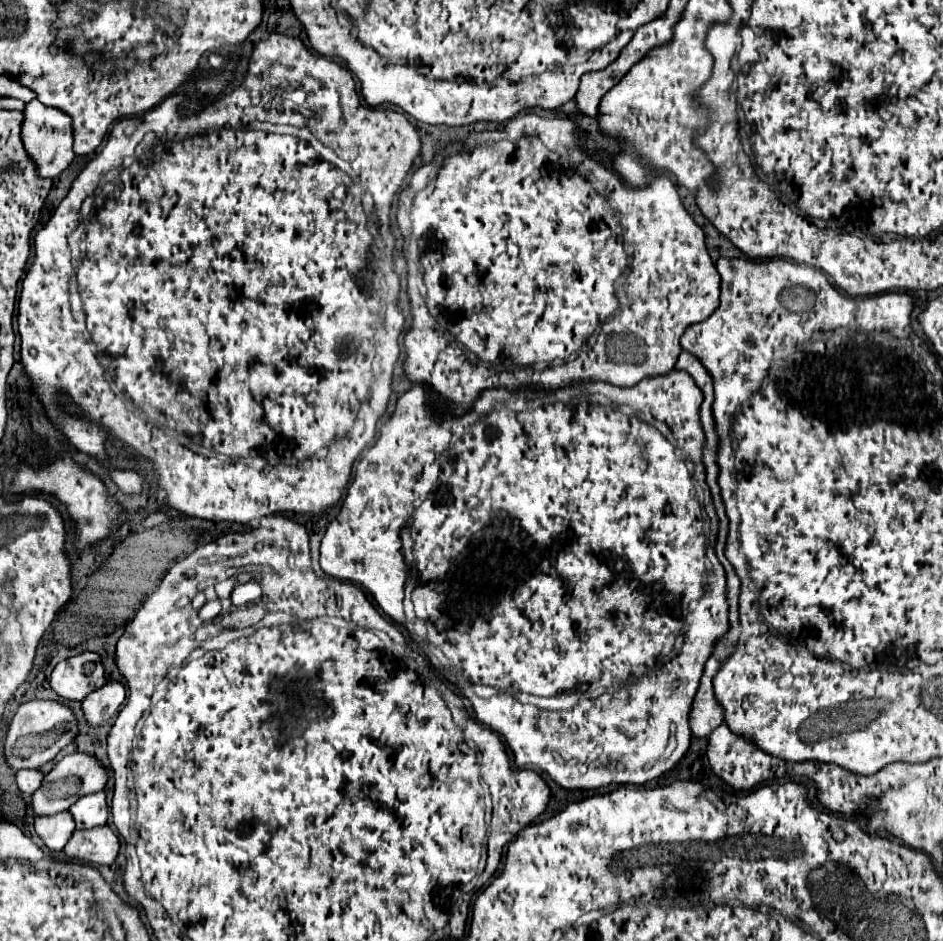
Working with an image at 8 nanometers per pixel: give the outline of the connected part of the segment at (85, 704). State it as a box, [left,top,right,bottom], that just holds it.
[81,683,125,727]

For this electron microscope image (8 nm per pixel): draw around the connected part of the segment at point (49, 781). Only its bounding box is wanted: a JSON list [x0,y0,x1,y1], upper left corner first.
[31,753,107,817]

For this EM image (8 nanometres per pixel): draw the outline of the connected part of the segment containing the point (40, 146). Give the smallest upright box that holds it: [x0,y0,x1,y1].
[21,99,75,179]

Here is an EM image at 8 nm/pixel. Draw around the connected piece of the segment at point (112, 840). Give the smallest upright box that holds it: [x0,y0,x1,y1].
[63,825,119,865]

